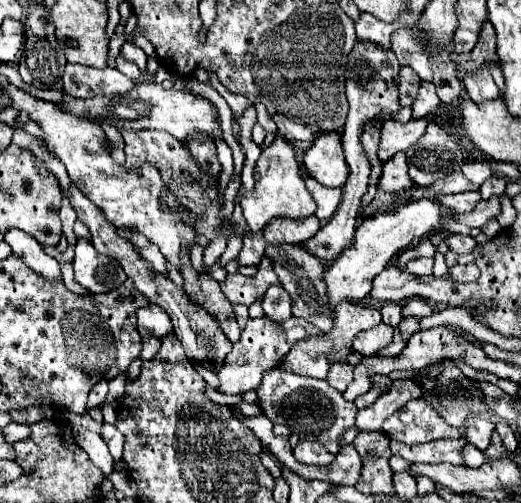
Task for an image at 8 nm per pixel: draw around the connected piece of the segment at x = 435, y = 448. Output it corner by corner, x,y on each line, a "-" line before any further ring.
458,438
458,440
438,440
438,442
426,442
426,444
416,444
416,446
408,446
396,440
390,440
390,450
392,454
402,456
404,460
412,462
412,464
442,464
442,462
450,462
450,464
464,464
464,446
466,440

